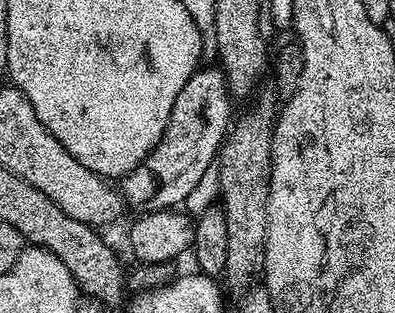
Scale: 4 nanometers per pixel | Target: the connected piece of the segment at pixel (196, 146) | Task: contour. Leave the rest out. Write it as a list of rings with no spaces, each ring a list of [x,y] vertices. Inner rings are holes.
[[[203,66],[192,74],[189,82],[185,82],[185,90],[177,94],[177,102],[173,102],[173,114],[169,114],[167,129],[160,138],[159,145],[142,164],[137,165],[130,174],[122,177],[121,195],[124,201],[131,205],[147,204],[151,200],[150,207],[155,210],[175,210],[183,206],[189,194],[192,193],[193,186],[200,181],[209,165],[217,160],[219,149],[223,147],[223,141],[226,140],[233,124],[231,103],[233,103],[233,97],[227,88],[227,80],[218,67]]]

